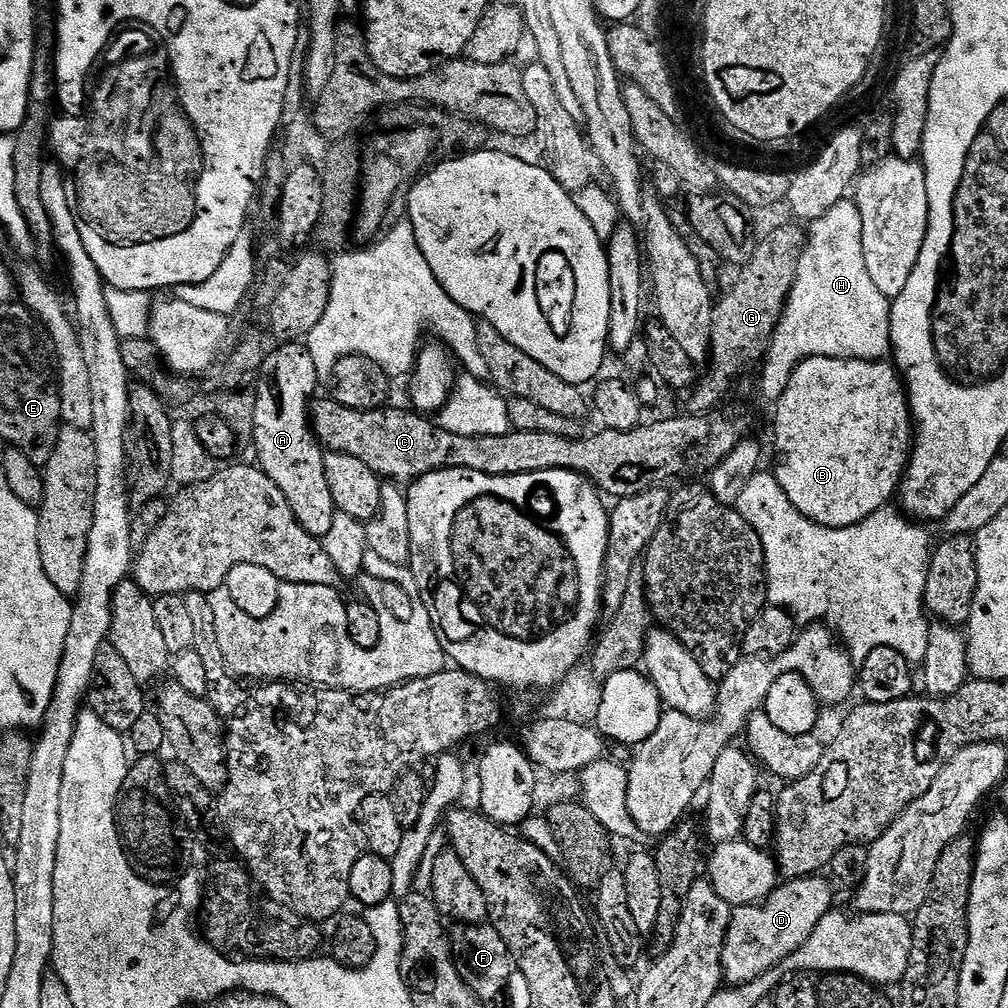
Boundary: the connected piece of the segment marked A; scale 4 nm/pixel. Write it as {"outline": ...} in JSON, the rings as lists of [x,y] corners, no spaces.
{"outline":[[[284,342],[267,353],[260,371],[260,381],[256,387],[254,406],[254,426],[252,440],[256,444],[259,467],[263,468],[286,494],[286,502],[294,510],[298,522],[317,538],[322,538],[330,530],[338,511],[332,500],[330,486],[326,482],[325,449],[312,430],[310,405],[317,395],[316,363],[307,347],[300,342]]]}

